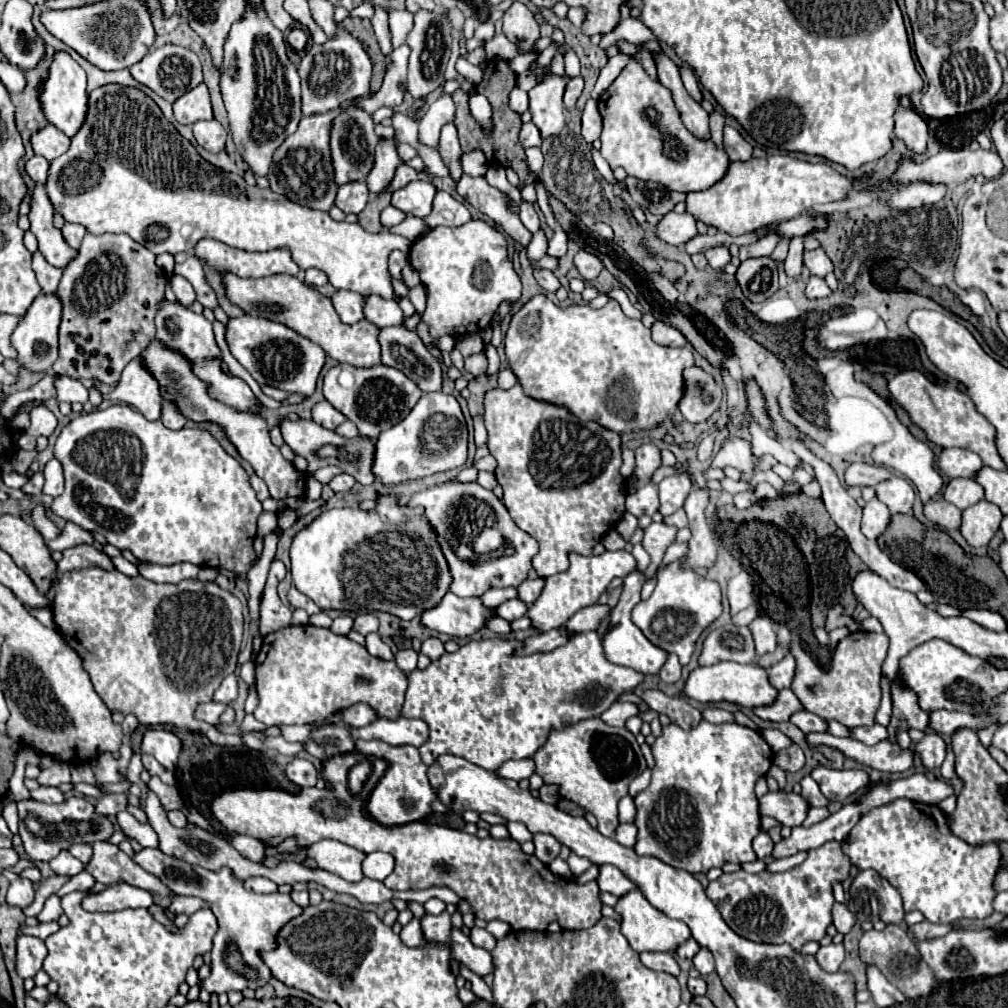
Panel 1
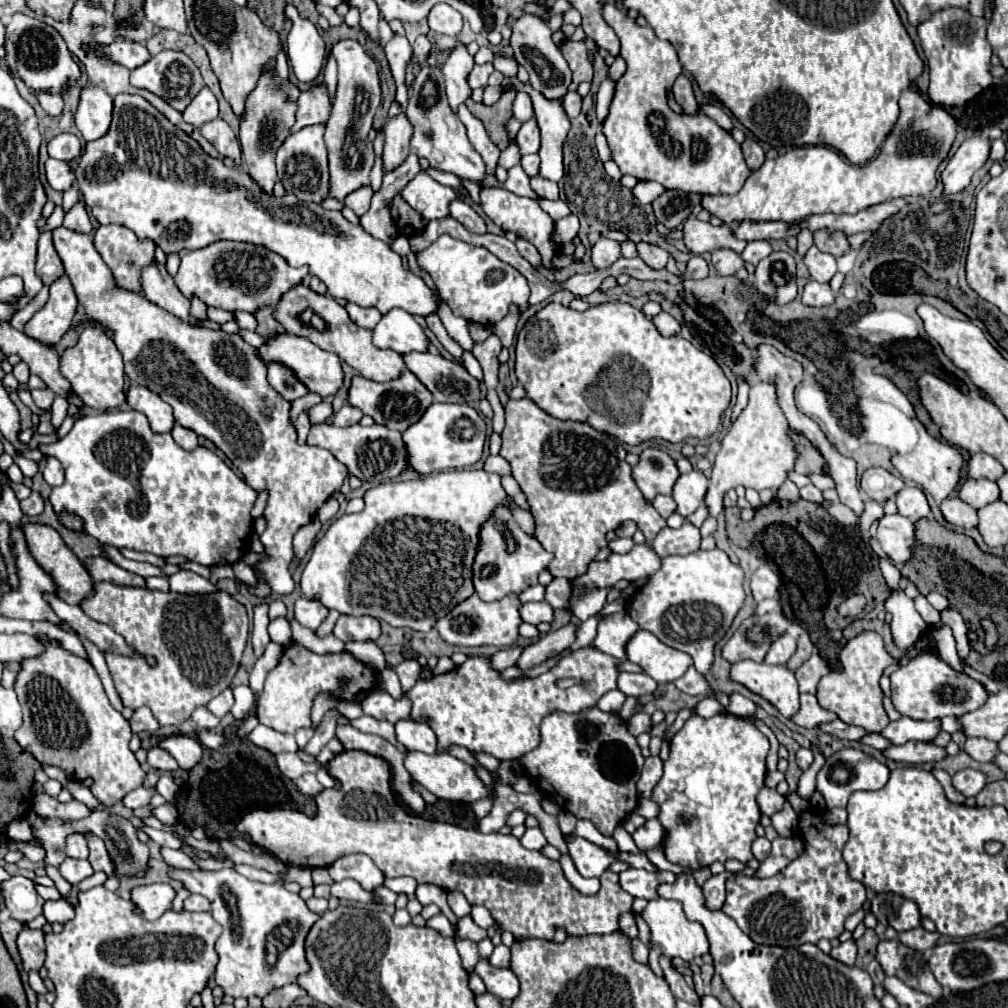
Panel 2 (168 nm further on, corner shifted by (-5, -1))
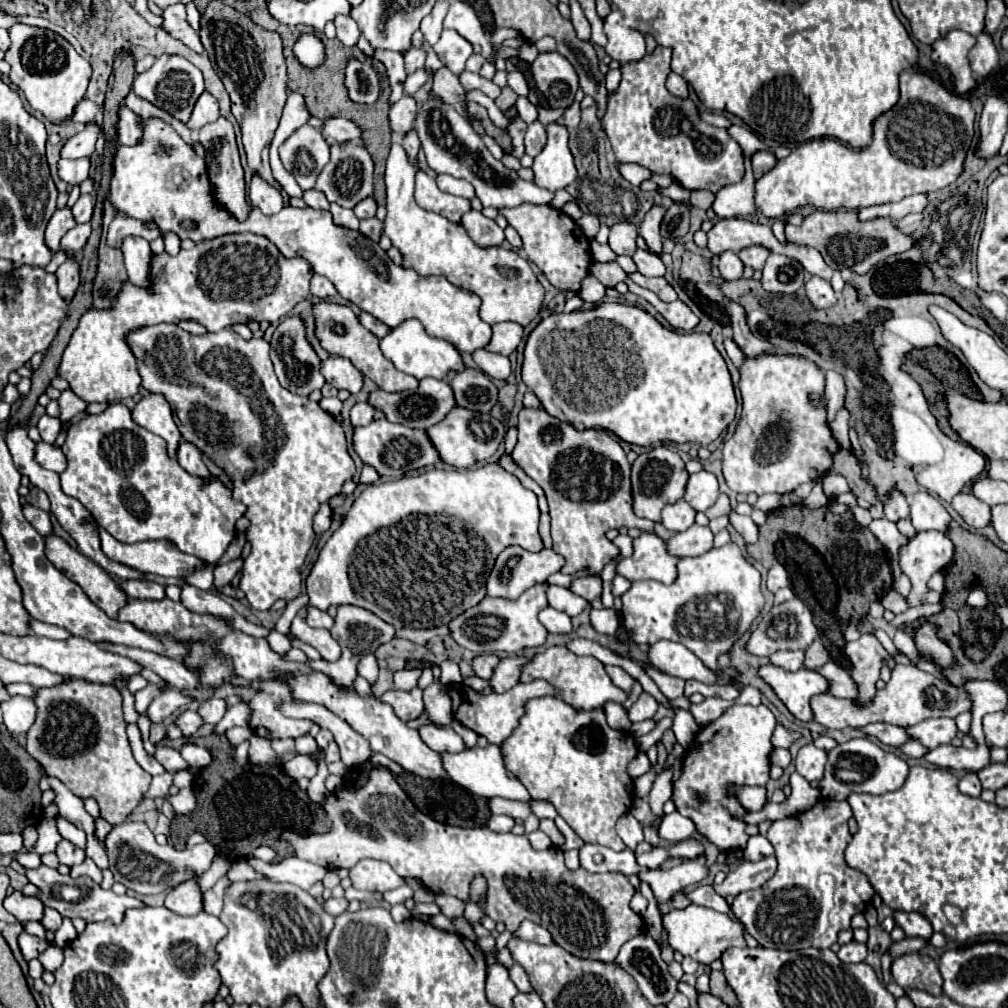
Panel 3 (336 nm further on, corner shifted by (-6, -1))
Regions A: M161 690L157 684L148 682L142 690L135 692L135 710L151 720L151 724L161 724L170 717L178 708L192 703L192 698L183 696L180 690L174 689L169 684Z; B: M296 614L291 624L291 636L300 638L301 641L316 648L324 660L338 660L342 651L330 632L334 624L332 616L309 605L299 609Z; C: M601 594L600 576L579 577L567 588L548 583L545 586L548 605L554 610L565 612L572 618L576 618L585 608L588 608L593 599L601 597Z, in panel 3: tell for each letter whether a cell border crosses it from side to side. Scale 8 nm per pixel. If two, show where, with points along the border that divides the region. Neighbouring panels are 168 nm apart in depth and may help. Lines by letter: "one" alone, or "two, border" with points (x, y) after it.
A: two, border (172, 688), (165, 689), (144, 712)
B: two, border (306, 607), (303, 618), (305, 621), (312, 627), (325, 627), (329, 630)
C: two, border (567, 587), (581, 595), (589, 603)

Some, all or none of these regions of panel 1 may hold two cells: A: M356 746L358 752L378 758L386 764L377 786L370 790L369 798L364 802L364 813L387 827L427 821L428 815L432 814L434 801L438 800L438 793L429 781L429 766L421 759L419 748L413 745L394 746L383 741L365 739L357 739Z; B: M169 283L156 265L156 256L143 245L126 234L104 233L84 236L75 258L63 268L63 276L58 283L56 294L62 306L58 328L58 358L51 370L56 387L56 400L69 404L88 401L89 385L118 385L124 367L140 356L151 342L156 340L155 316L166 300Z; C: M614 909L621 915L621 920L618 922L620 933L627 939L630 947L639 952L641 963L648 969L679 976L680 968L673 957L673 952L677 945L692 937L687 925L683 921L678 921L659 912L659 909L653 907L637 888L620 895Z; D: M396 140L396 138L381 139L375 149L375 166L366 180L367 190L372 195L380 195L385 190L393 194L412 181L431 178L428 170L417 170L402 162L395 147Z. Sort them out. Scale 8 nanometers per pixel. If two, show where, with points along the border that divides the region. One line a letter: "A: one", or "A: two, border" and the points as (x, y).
A: one
B: two, border (53, 375), (70, 376), (85, 381)
C: two, border (639, 952), (642, 950), (656, 950), (670, 951), (672, 953)
D: two, border (402, 163), (395, 169), (386, 189)

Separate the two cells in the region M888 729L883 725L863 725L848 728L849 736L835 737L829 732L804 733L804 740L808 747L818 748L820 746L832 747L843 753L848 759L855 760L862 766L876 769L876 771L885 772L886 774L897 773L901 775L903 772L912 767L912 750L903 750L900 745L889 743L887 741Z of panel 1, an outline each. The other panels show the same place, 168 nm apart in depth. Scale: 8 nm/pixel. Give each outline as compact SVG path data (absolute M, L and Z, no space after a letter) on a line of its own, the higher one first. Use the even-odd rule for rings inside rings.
M863 725L848 728L849 737L862 741L864 745L876 745L877 743L887 740L888 729L883 725Z
M829 732L804 733L808 747L832 747L843 753L848 759L855 760L862 766L876 769L886 774L903 772L912 767L912 750L903 750L900 745L883 740L876 745L864 745L852 737L835 737Z

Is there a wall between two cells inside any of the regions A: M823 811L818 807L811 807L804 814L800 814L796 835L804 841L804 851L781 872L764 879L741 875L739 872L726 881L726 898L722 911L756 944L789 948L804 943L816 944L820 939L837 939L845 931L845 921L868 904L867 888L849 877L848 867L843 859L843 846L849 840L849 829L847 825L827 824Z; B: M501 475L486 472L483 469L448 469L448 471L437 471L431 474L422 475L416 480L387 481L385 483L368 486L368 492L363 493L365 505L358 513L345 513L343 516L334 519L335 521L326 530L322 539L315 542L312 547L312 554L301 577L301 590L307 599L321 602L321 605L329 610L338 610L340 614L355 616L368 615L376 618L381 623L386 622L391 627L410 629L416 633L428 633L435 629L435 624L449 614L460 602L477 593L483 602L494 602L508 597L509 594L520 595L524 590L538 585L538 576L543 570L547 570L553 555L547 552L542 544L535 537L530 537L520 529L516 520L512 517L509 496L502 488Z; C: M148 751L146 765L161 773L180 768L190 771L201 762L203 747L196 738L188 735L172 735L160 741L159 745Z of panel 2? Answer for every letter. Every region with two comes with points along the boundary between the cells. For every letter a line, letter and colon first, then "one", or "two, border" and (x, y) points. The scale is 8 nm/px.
A: one
B: two, border (509, 508), (501, 505), (480, 527), (479, 544), (472, 565), (472, 582), (475, 592)
C: two, border (159, 746), (163, 747), (171, 755), (178, 766)

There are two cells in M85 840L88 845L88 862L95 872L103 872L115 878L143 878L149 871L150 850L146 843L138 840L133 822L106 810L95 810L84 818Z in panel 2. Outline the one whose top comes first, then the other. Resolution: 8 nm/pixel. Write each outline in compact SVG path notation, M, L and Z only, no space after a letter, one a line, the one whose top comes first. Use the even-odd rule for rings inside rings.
M95 810L84 818L86 833L93 833L104 841L108 849L108 855L114 863L115 878L143 878L149 871L148 861L150 860L150 850L146 843L138 840L137 829L133 822L117 814L110 814L106 810Z
M86 833L85 840L88 845L89 856L88 862L95 872L103 872L110 876L114 876L114 863L108 855L104 841L93 833Z

